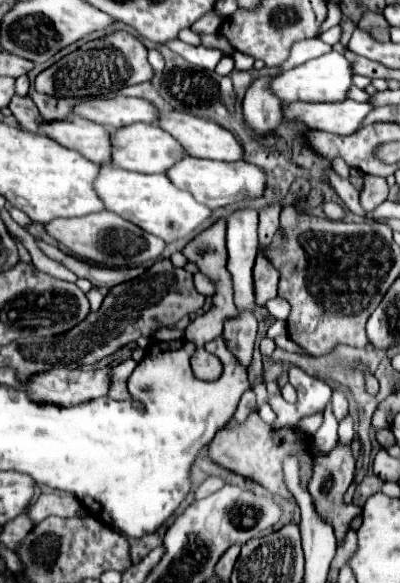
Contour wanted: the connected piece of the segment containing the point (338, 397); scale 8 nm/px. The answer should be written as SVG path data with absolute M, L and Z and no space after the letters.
M335 390L331 404L333 404L333 416L337 418L337 422L341 422L347 416L347 396L341 390Z

